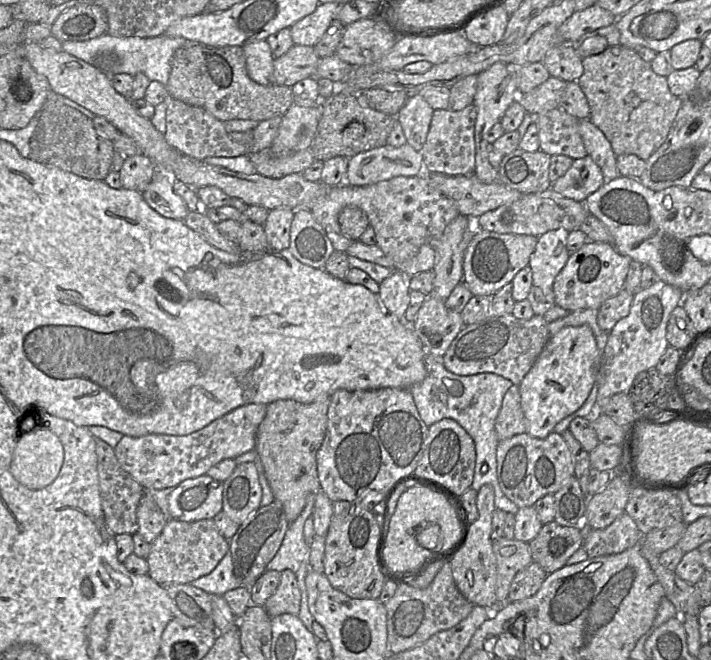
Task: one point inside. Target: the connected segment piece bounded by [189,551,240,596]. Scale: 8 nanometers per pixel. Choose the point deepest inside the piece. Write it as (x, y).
(222, 579)

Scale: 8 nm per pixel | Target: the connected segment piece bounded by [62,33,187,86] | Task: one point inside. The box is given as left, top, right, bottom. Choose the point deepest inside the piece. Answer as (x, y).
(152, 56)

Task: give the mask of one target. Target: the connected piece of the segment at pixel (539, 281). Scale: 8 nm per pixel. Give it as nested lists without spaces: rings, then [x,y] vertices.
[[[557,229],[538,237],[535,251],[530,257],[532,285],[551,289],[556,276],[565,267],[571,253],[567,248],[569,231]]]

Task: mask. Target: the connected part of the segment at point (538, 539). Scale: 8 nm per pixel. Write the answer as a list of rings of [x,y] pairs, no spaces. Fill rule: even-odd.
[[[553,521],[543,525],[538,535],[528,544],[533,562],[538,563],[549,574],[564,567],[567,560],[583,547],[583,536],[577,527],[562,526]]]

